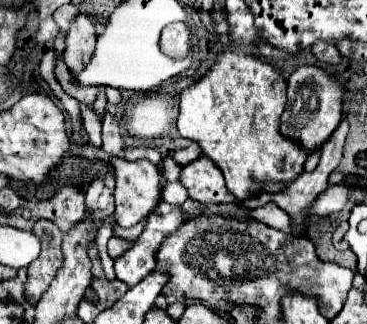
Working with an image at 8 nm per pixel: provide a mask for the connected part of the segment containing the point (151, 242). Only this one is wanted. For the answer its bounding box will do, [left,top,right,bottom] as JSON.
[114,201,190,287]

